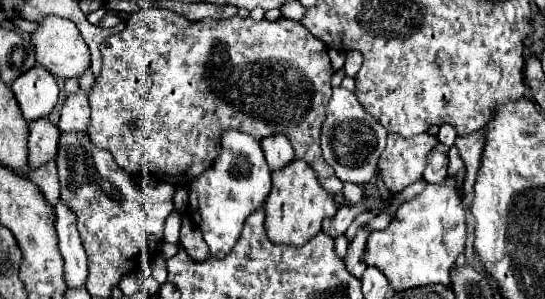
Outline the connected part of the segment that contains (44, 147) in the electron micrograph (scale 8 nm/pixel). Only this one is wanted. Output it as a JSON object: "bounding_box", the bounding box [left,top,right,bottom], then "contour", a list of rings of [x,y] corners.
{"bounding_box":[28,118,60,170],"contour":[[[46,118],[30,122],[28,128],[28,168],[36,170],[56,158],[60,130]]]}

